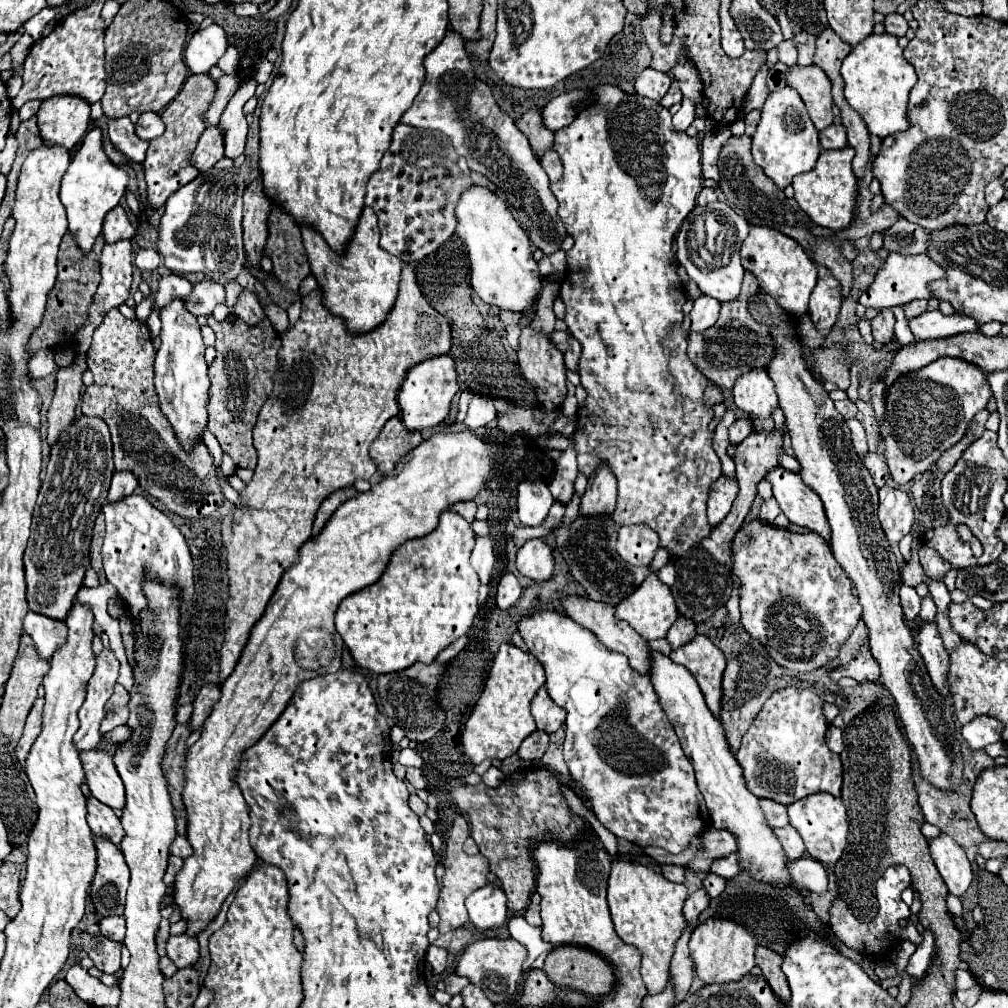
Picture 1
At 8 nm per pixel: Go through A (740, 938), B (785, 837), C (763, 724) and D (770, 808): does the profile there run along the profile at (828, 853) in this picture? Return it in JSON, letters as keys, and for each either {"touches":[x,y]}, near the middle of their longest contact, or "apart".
{"A":"apart","B":{"touches":[800,836]},"C":{"touches":[815,793]},"D":{"touches":[787,814]}}

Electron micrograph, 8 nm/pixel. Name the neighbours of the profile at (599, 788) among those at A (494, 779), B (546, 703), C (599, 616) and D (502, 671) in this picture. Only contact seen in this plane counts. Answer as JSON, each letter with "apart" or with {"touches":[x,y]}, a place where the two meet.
{"A":"apart","B":{"touches":[556,704]},"C":{"touches":[606,646]},"D":{"touches":[541,664]}}

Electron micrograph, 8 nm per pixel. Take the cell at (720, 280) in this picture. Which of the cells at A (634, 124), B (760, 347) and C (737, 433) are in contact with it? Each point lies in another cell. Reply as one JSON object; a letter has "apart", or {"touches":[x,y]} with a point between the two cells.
{"A":{"touches":[679,228]},"B":{"touches":[739,291]},"C":"apart"}

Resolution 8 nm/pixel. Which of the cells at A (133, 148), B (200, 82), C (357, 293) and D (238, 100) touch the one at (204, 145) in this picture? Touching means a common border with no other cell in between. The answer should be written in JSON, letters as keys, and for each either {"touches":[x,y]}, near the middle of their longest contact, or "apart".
{"A":"apart","B":{"touches":[194,150]},"C":"apart","D":{"touches":[224,138]}}

